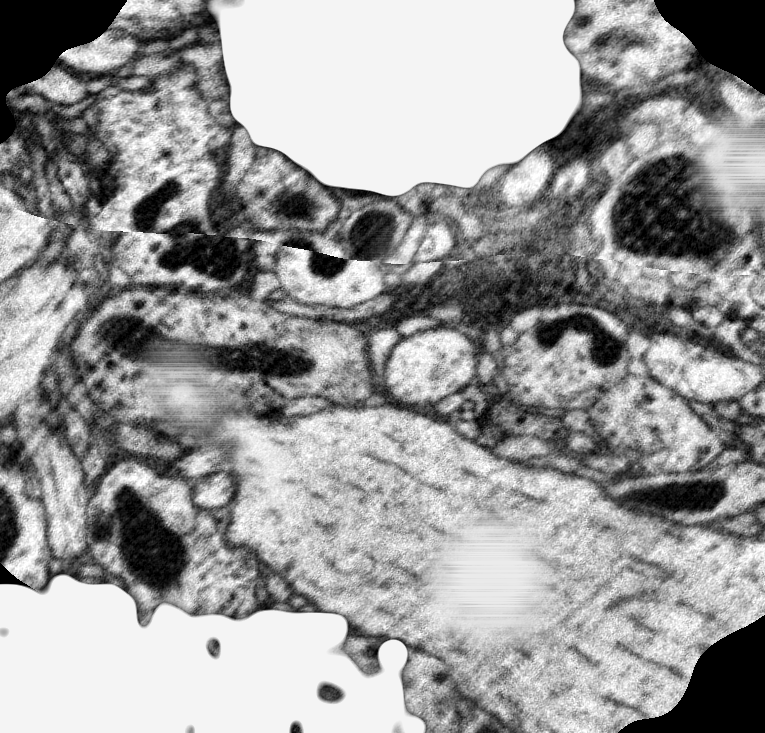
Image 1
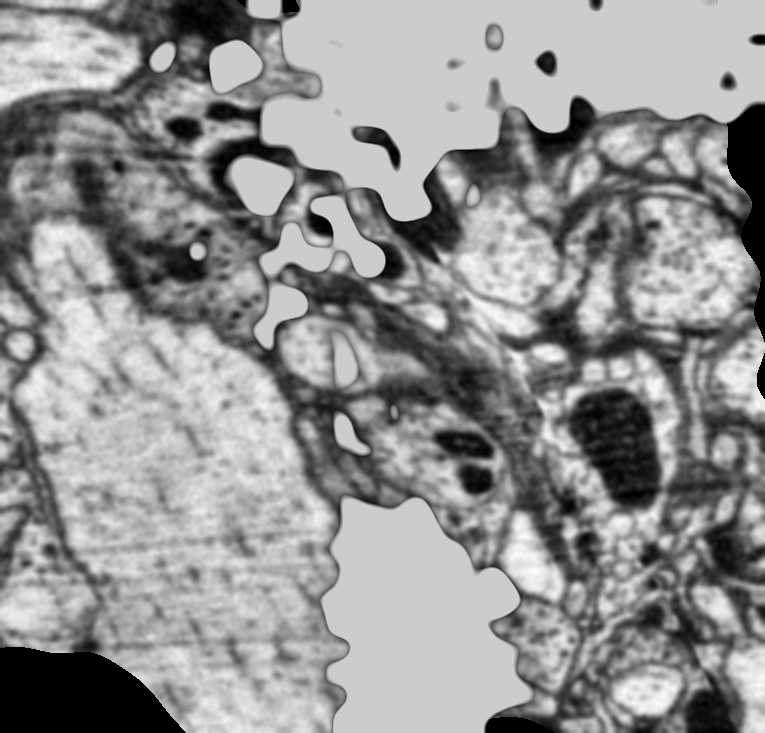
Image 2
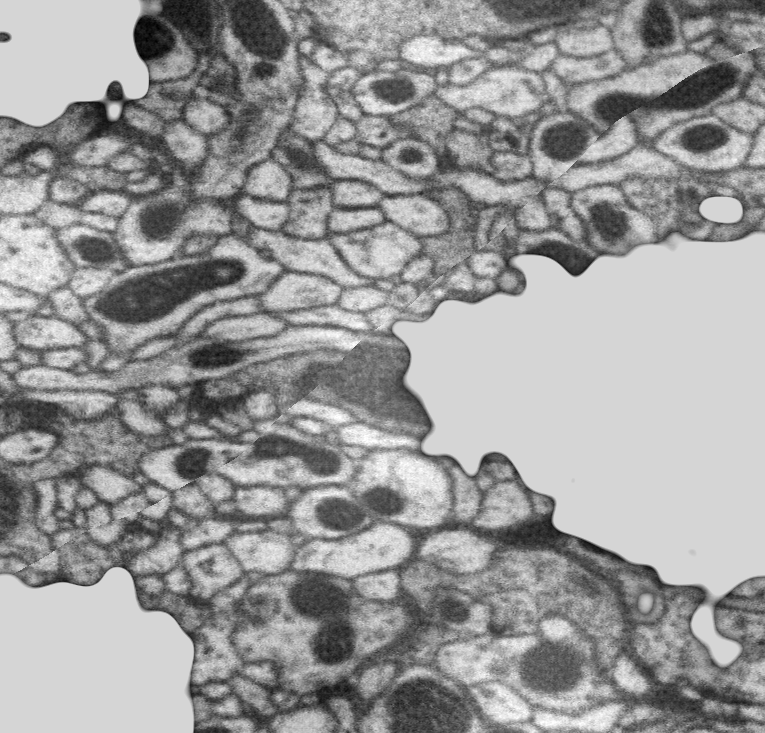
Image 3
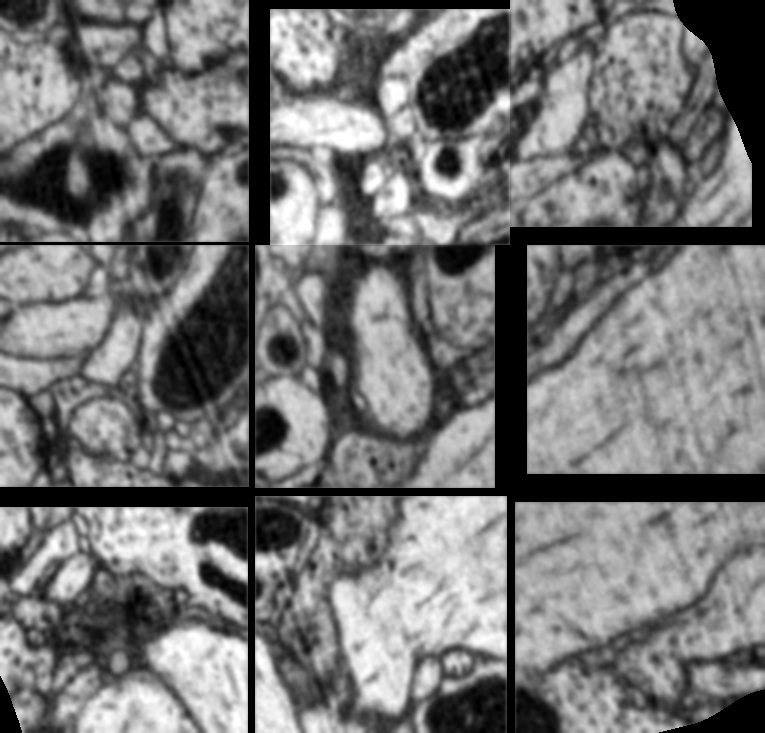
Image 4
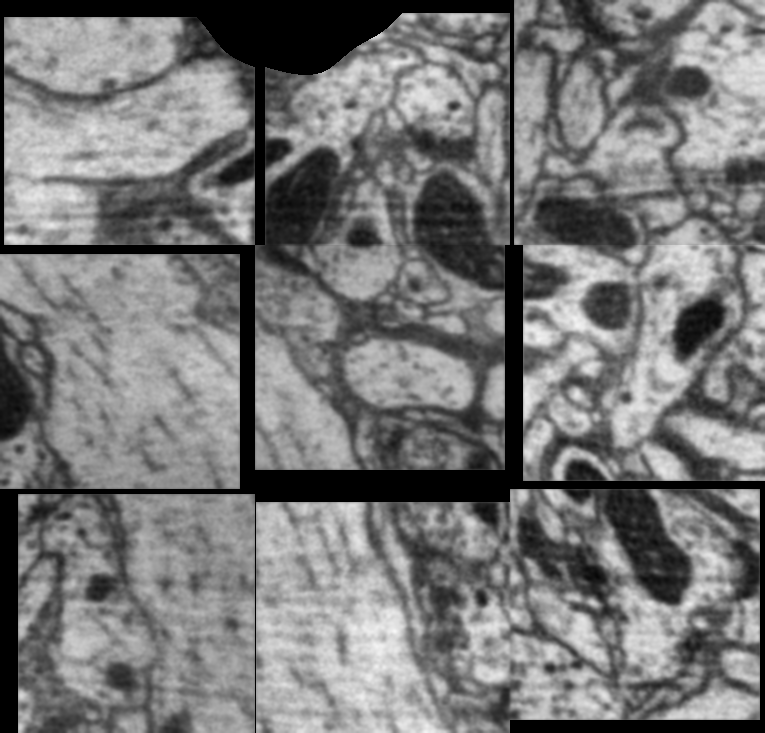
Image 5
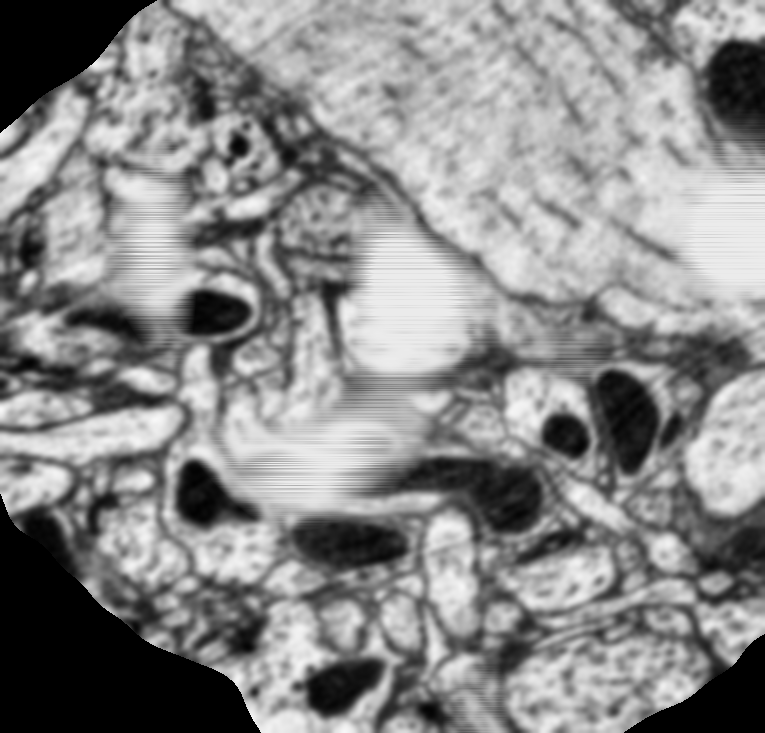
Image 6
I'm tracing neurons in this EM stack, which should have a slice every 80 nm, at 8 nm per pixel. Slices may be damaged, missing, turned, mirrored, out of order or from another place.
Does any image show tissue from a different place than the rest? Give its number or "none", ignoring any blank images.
3

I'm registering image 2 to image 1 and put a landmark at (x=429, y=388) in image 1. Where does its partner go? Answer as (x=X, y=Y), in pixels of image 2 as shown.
(x=299, y=369)

